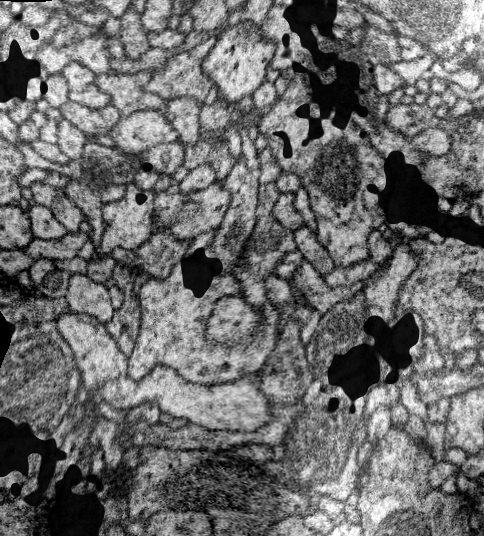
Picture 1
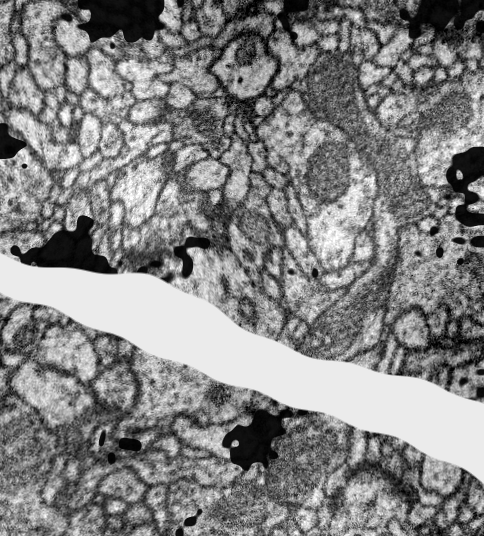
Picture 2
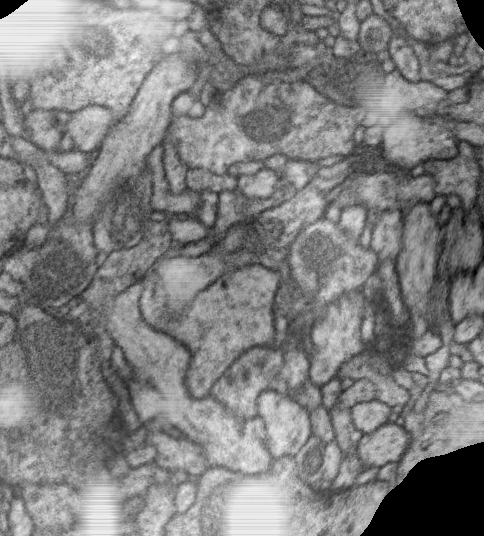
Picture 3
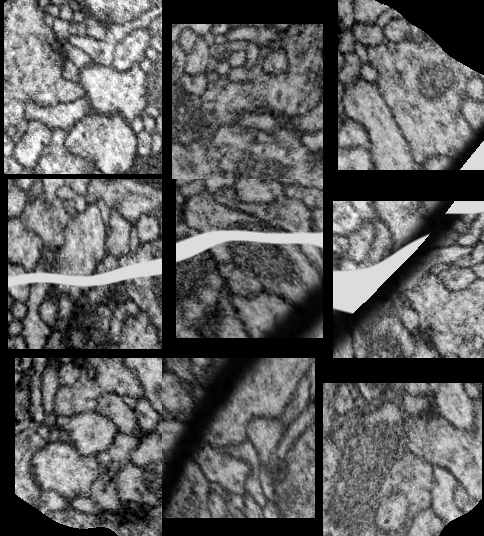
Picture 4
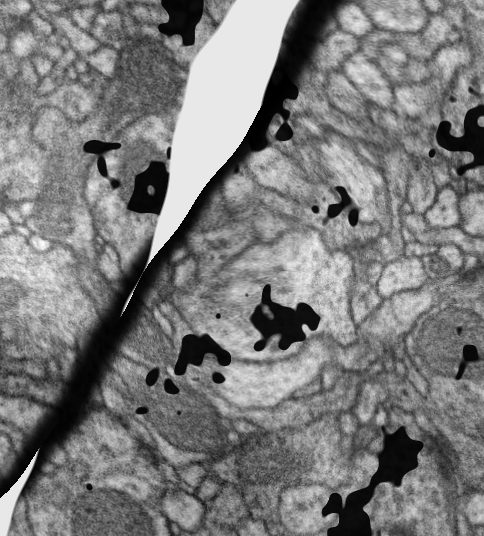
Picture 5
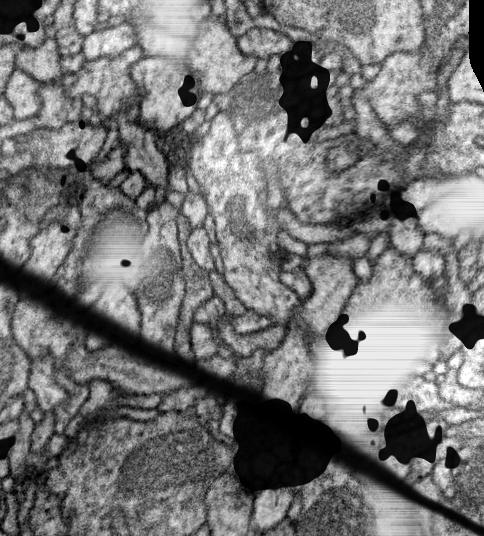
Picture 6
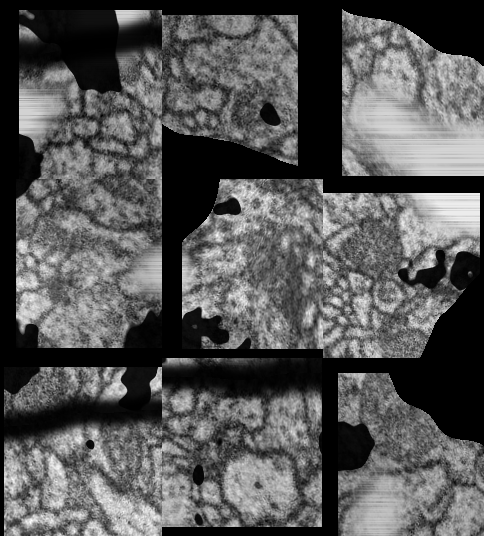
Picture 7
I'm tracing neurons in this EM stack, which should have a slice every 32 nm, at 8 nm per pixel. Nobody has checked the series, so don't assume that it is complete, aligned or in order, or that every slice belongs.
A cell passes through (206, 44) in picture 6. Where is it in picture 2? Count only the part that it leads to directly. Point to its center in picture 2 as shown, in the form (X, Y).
(294, 63)

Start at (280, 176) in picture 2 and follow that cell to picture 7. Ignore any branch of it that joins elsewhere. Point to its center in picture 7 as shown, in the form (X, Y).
(139, 149)

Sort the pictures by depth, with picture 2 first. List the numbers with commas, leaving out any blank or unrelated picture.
2, 5, 1, 7, 3, 4, 6

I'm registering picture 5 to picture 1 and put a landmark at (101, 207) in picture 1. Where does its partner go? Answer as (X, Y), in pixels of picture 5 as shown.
(386, 179)

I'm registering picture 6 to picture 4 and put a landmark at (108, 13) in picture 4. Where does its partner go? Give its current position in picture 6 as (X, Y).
(275, 4)

